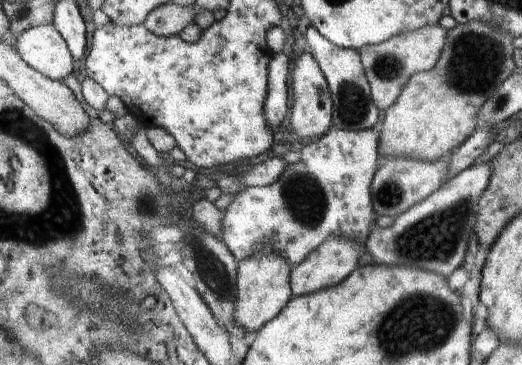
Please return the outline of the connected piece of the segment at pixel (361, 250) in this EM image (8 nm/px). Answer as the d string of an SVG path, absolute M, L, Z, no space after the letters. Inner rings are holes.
M332 236L324 240L312 254L308 254L300 264L293 265L290 275L290 286L293 297L306 296L324 288L338 286L358 266L358 260L365 253L364 243L352 242L344 236Z

